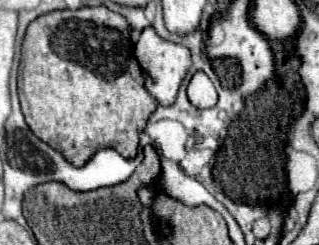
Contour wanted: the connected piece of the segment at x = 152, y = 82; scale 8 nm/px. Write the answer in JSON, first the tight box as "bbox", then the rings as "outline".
{"bbox":[136,28,192,106],"outline":[[[144,28],[140,40],[136,42],[136,58],[138,58],[140,66],[142,66],[142,70],[148,74],[144,86],[150,92],[150,96],[156,98],[156,102],[162,104],[162,106],[174,104],[176,94],[180,90],[180,84],[182,84],[188,68],[192,66],[190,50],[186,46],[182,46],[182,44],[174,44],[174,42],[168,42],[168,40],[160,38],[154,32],[154,28]]]}

